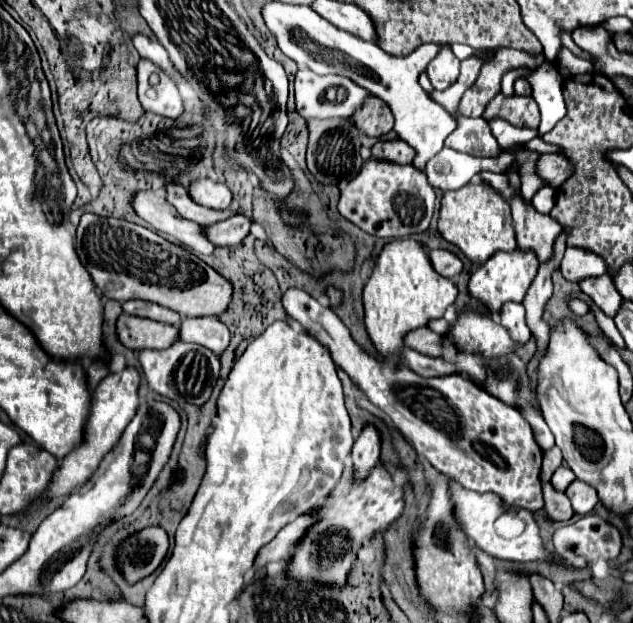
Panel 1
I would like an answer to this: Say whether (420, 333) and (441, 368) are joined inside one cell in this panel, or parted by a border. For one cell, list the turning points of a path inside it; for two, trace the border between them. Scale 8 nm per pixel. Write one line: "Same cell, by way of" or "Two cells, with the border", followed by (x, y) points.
Two cells, with the border (407, 348), (412, 348), (413, 350), (420, 352), (421, 354), (433, 358), (442, 358)

